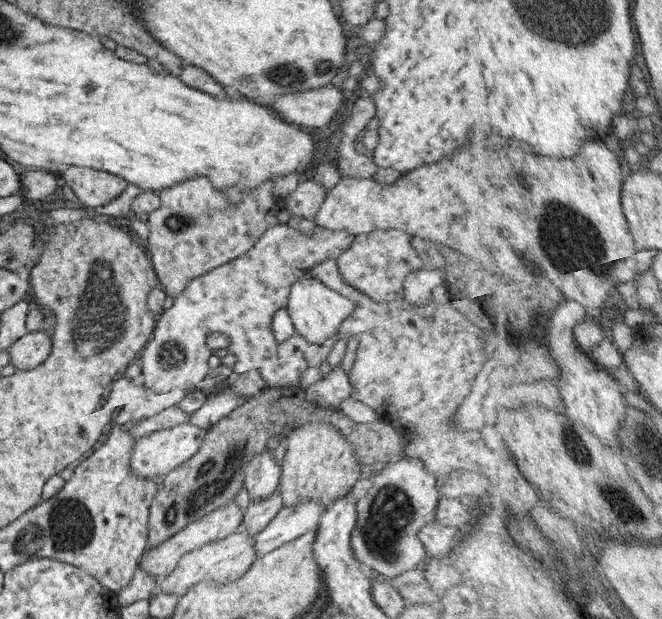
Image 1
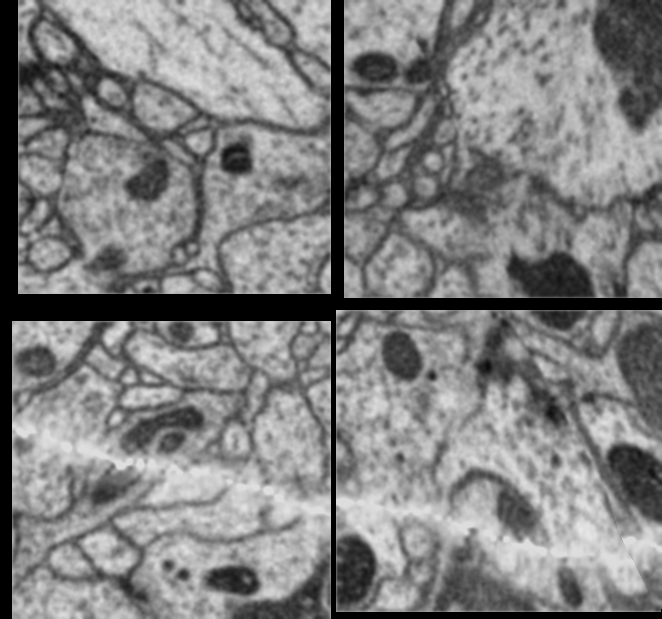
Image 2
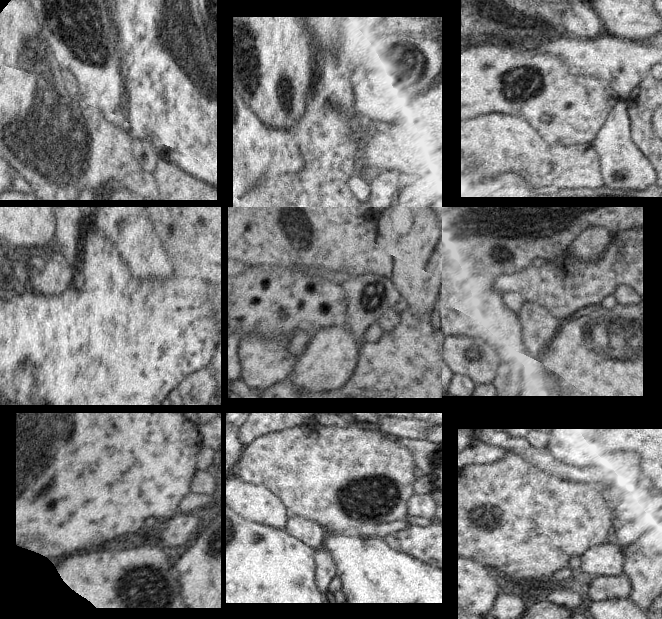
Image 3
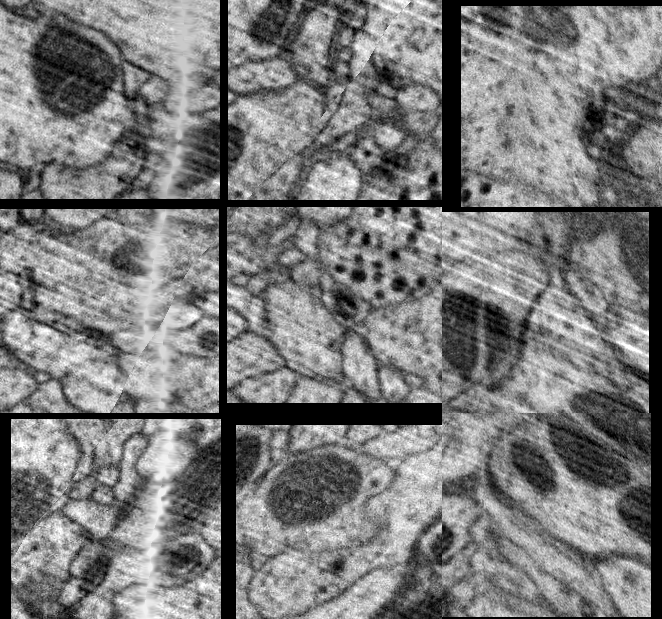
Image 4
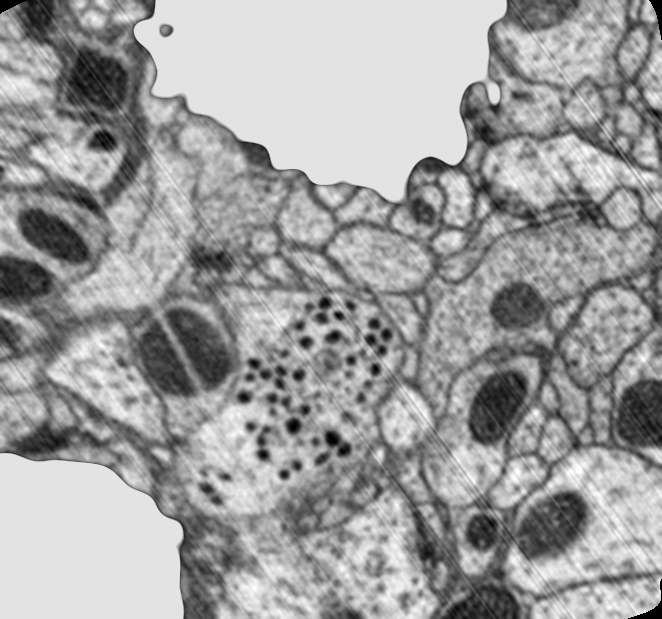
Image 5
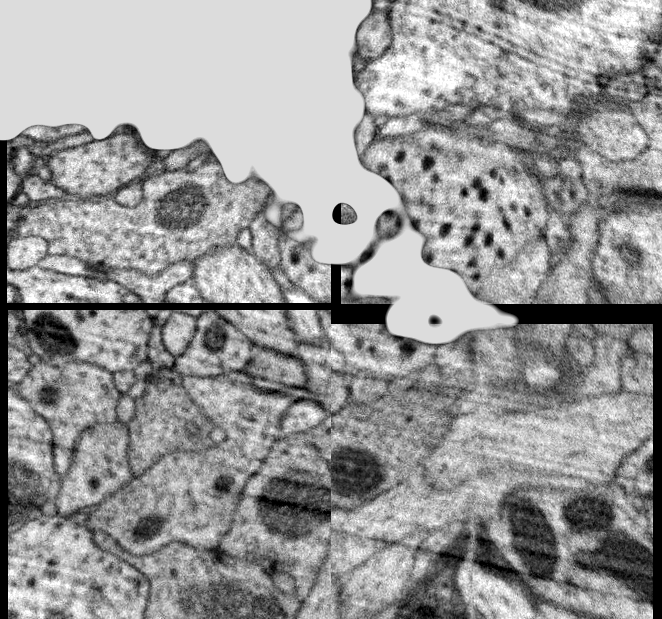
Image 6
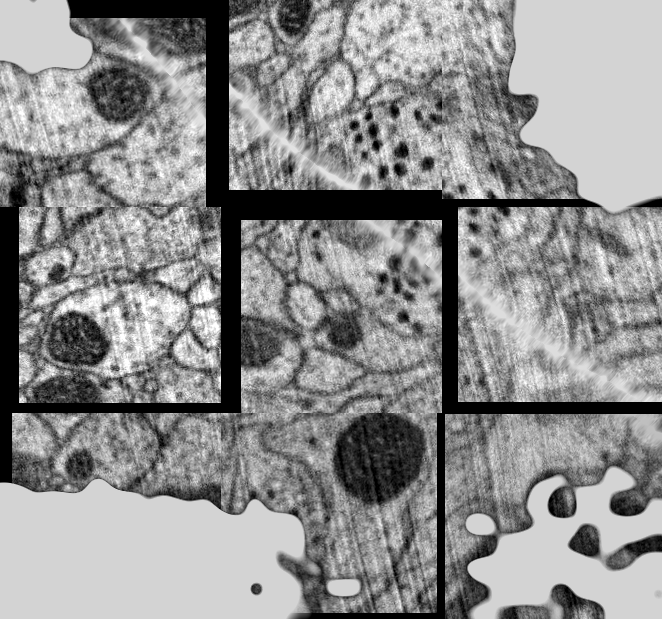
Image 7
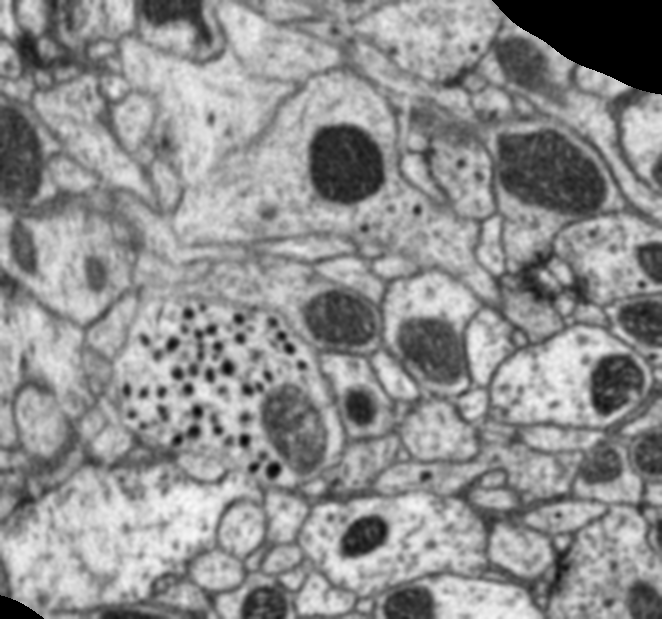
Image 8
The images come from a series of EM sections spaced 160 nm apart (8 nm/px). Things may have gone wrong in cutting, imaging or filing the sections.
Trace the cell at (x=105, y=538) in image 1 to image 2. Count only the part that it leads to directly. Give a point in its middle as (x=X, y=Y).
(x=34, y=460)

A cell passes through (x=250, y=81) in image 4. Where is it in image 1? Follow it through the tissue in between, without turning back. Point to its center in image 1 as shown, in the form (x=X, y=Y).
(x=314, y=109)

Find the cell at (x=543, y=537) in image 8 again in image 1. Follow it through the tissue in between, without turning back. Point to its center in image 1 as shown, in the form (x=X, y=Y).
(x=93, y=188)

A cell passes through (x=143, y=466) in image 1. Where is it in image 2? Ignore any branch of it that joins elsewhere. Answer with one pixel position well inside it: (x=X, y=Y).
(x=143, y=396)

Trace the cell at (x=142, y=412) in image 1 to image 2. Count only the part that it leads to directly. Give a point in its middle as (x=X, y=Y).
(x=219, y=368)

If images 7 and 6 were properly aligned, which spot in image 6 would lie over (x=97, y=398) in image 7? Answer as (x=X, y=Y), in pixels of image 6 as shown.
(x=74, y=403)

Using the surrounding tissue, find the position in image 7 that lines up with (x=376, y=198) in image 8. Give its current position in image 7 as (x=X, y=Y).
(x=330, y=429)

